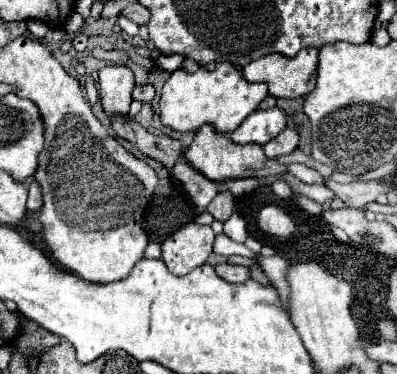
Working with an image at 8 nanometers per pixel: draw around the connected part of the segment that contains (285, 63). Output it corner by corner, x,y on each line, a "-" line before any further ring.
303,48
303,52
299,52
293,58
287,58
283,54
261,56
259,60
255,60
243,68
243,76
249,82
267,82
269,94
275,98
303,98
317,84
317,64
319,64
319,50

